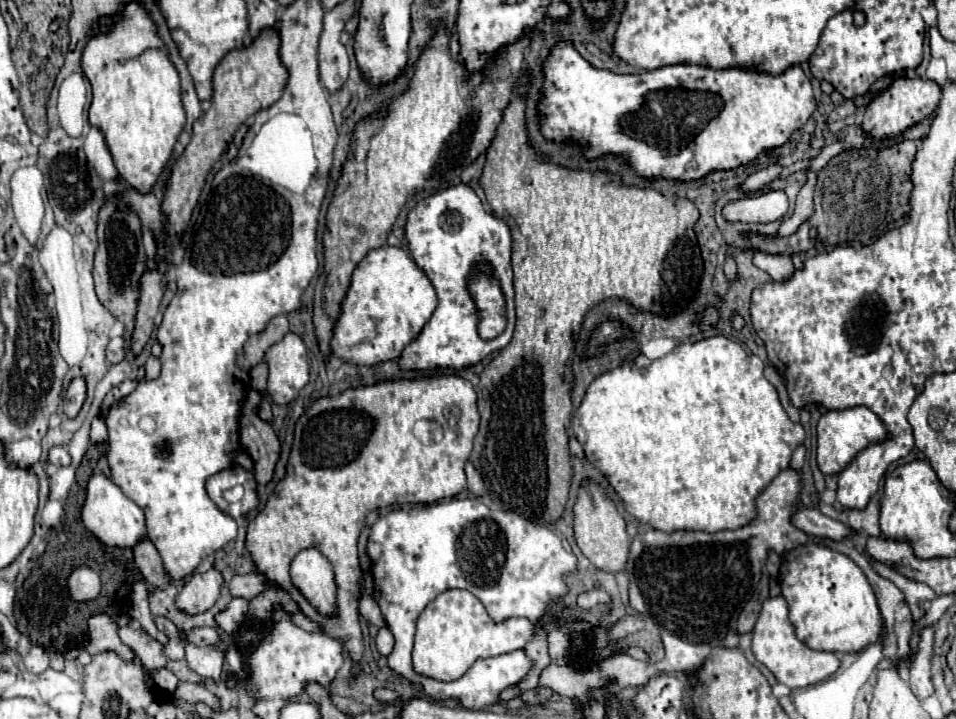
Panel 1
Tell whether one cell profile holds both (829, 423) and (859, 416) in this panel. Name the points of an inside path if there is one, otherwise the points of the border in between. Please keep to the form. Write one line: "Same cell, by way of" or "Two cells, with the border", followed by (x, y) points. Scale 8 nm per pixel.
Same cell, by way of (844, 422)

